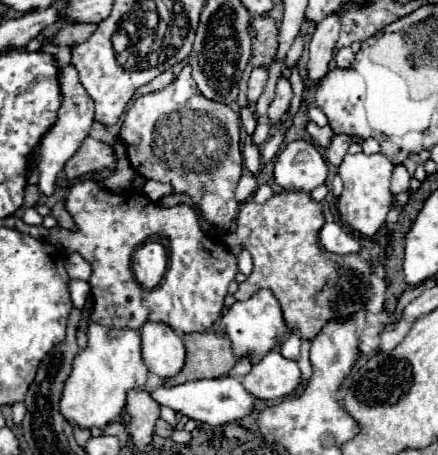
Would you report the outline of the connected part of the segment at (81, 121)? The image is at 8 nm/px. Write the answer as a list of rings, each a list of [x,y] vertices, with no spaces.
[[[68,65],[60,71],[60,87],[62,87],[62,95],[64,95],[64,103],[58,111],[58,121],[56,125],[48,131],[48,135],[44,135],[42,139],[42,149],[40,149],[40,163],[37,165],[39,173],[38,189],[45,196],[51,196],[56,187],[56,177],[58,173],[64,169],[66,161],[80,149],[80,143],[88,137],[92,121],[94,121],[94,103],[92,97],[88,95],[88,91],[84,91],[82,83],[78,81],[76,75],[76,67]]]

